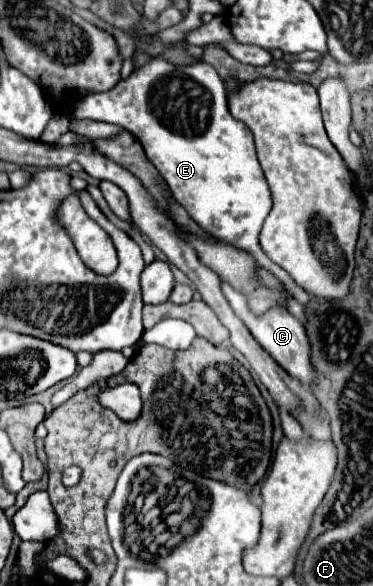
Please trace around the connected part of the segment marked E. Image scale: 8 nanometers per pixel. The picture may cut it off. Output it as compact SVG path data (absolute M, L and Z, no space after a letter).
M151 59L141 69L133 71L127 79L119 81L113 89L85 97L81 103L77 103L73 117L115 123L127 129L131 135L135 135L137 141L143 145L147 159L153 163L153 167L169 185L173 197L209 235L229 245L235 245L237 249L247 251L251 257L255 257L255 261L261 267L267 267L271 273L275 273L275 277L283 281L285 287L301 305L309 303L309 294L292 280L291 275L285 273L285 269L279 269L279 265L275 265L259 245L261 225L271 211L271 193L263 177L261 165L257 161L253 133L249 131L247 125L231 117L225 85L211 65L201 61L195 67L179 69L167 61Z

